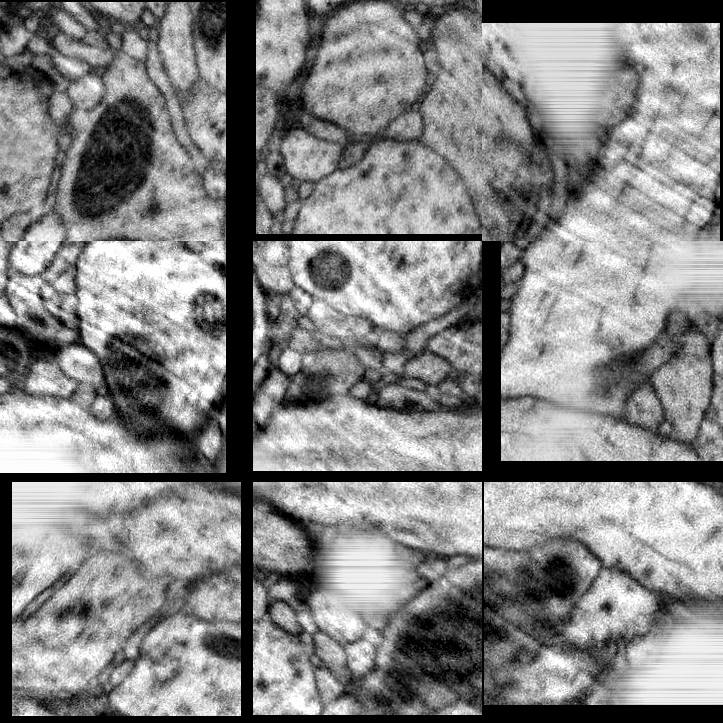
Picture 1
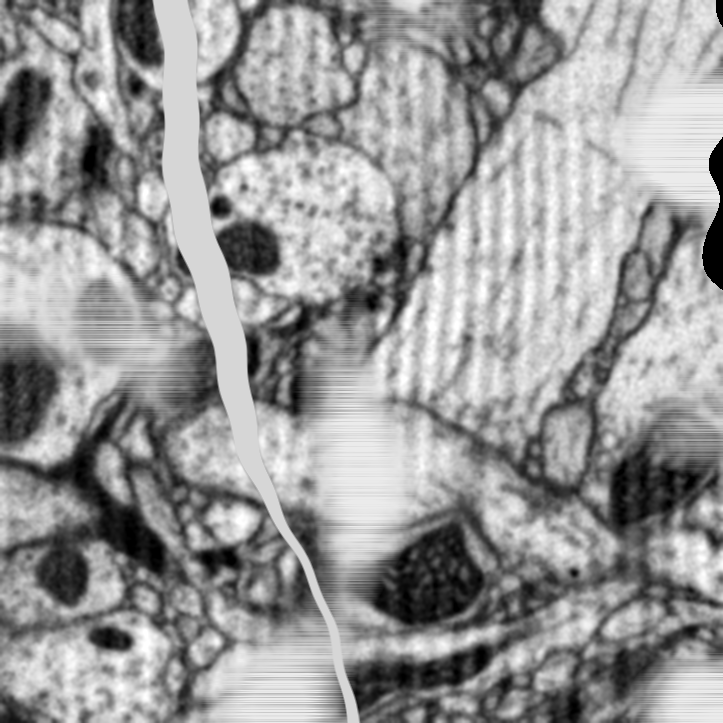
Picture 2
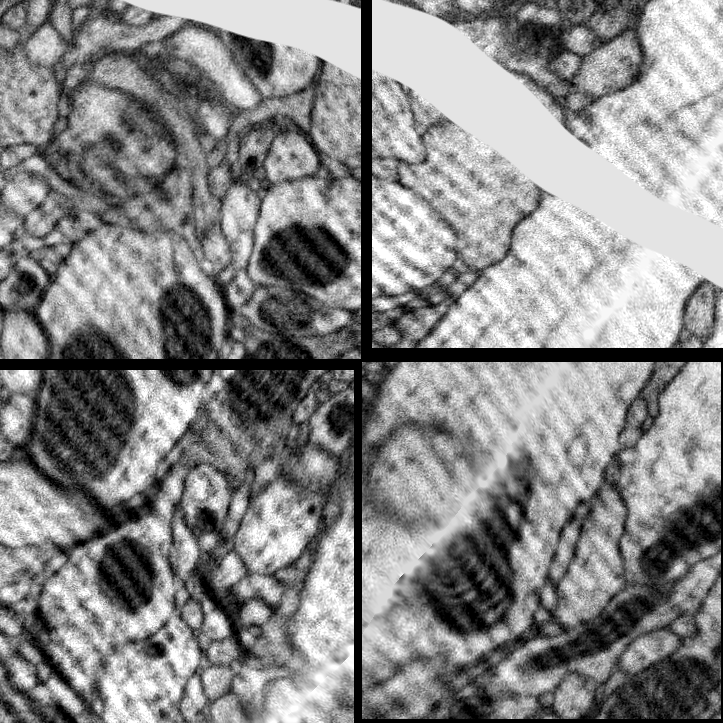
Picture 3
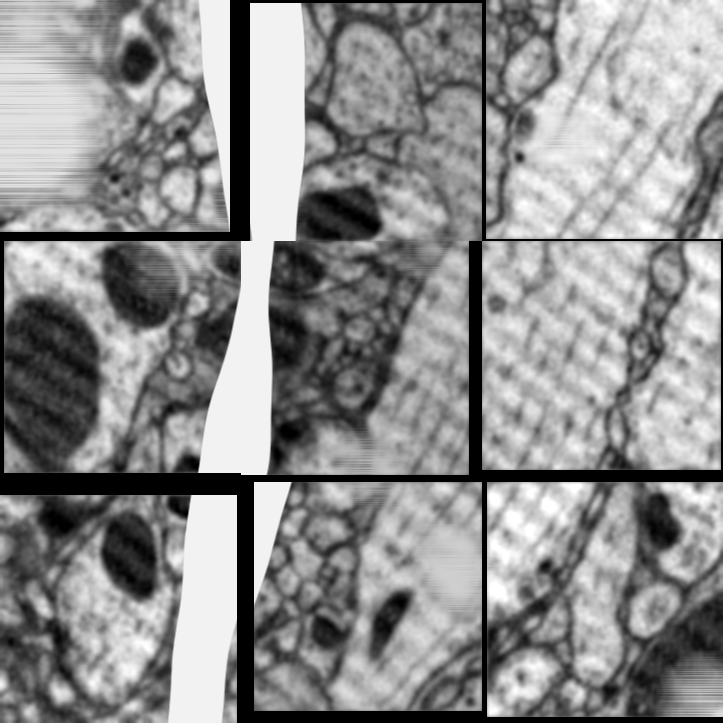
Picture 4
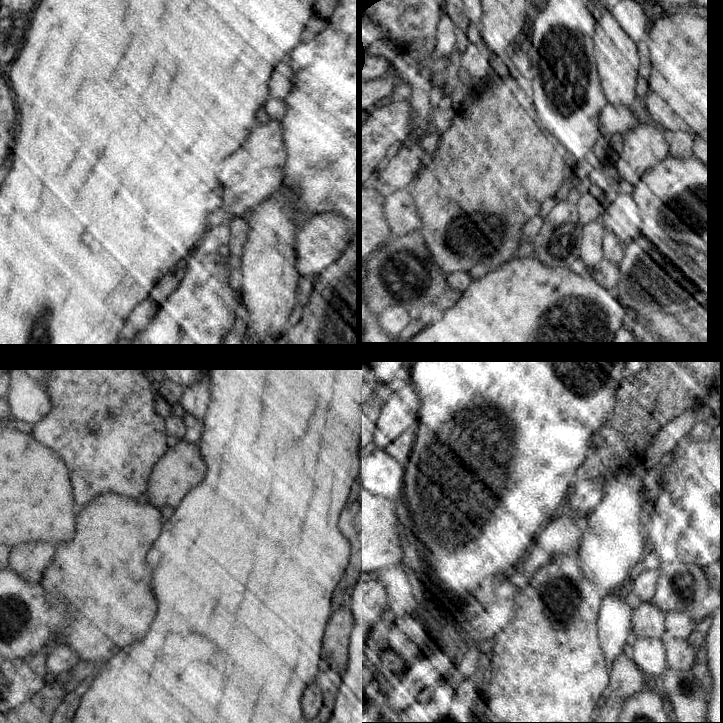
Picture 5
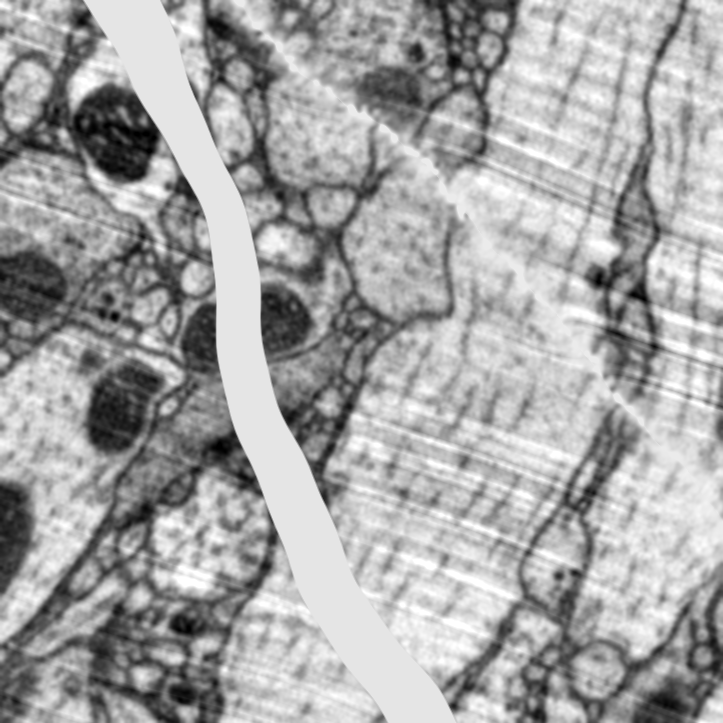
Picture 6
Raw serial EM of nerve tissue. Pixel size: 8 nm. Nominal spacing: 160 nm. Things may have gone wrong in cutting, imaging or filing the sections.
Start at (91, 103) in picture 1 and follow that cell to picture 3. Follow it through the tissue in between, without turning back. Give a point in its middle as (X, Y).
(46, 47)

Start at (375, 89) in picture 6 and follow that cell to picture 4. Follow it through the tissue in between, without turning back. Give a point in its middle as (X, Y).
(457, 42)

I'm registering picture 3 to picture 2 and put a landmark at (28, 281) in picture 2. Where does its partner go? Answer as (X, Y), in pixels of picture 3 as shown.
(117, 270)

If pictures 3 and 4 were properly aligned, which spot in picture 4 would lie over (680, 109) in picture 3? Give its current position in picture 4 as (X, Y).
(619, 90)

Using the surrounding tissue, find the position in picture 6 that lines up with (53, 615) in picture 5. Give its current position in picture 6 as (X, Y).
(354, 257)

